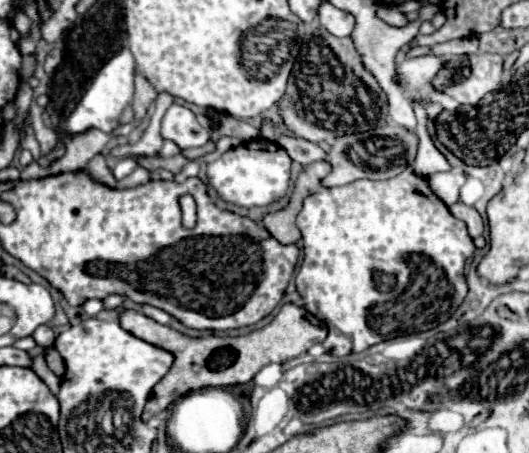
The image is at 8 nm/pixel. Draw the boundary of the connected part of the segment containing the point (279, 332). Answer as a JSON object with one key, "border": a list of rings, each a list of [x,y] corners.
{"border":[[[286,303],[280,309],[280,313],[266,327],[250,331],[246,335],[238,335],[238,337],[208,335],[208,337],[192,339],[192,337],[188,337],[188,335],[168,327],[168,325],[156,323],[154,319],[146,317],[138,311],[124,311],[120,315],[120,325],[126,331],[134,333],[136,337],[140,337],[152,345],[158,345],[176,357],[172,369],[154,387],[152,397],[146,403],[146,411],[150,411],[152,415],[166,411],[176,397],[180,397],[192,389],[248,383],[264,365],[284,363],[288,359],[294,359],[294,357],[306,353],[312,345],[322,343],[328,335],[328,329],[324,323],[312,319],[304,307],[298,307],[294,303]]]}

